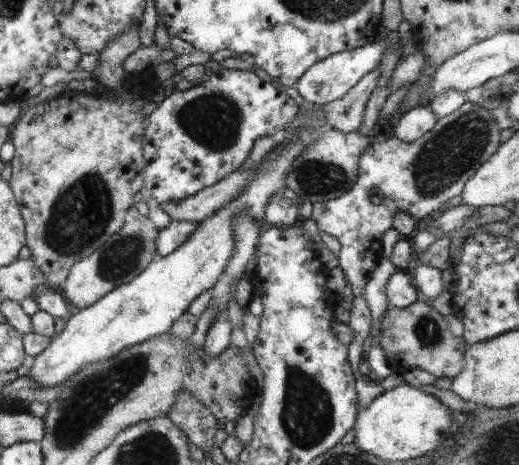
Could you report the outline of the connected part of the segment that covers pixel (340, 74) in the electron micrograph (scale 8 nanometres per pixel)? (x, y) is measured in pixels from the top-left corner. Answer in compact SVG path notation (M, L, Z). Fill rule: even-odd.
M378 41L362 46L360 49L343 51L332 54L323 61L317 61L307 73L303 74L294 84L297 92L311 104L329 104L335 102L338 98L345 96L351 88L365 76L368 72L375 71L388 42Z

